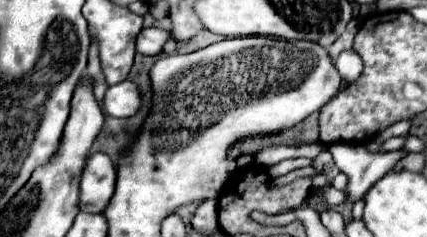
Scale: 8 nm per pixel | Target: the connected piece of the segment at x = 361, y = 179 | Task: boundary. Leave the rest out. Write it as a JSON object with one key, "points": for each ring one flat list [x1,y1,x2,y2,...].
{"points":[[351,141,331,143,329,151,335,159,337,169,349,179,345,193,351,203,359,201,367,193,367,187,371,187,373,181,383,177,385,171,393,169,395,163,407,153,403,149,391,153,371,153,363,143]]}

